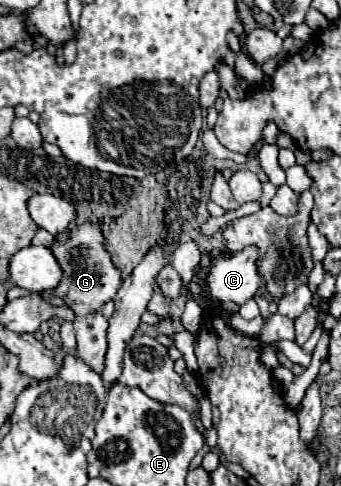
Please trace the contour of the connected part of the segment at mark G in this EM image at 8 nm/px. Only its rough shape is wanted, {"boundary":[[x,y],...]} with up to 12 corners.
{"boundary":[[100,221],[72,225],[50,247],[54,295],[74,311],[78,357],[104,371],[108,319],[122,273]]}

